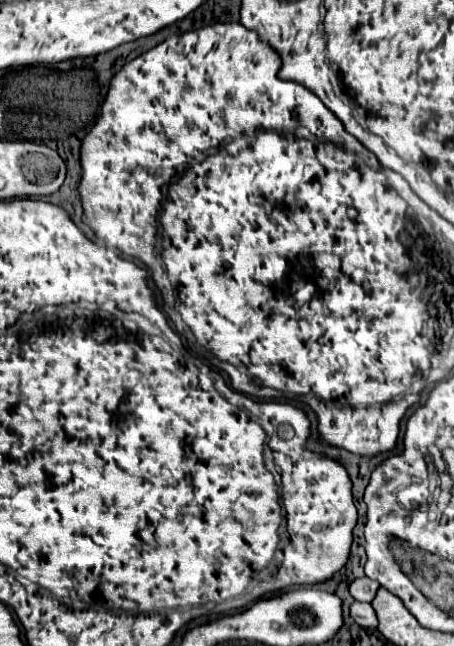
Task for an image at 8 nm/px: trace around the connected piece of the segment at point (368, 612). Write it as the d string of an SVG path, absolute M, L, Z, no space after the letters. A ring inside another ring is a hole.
M352 603L350 605L350 617L360 625L360 627L368 627L368 629L376 629L378 627L378 617L372 609L370 603Z

